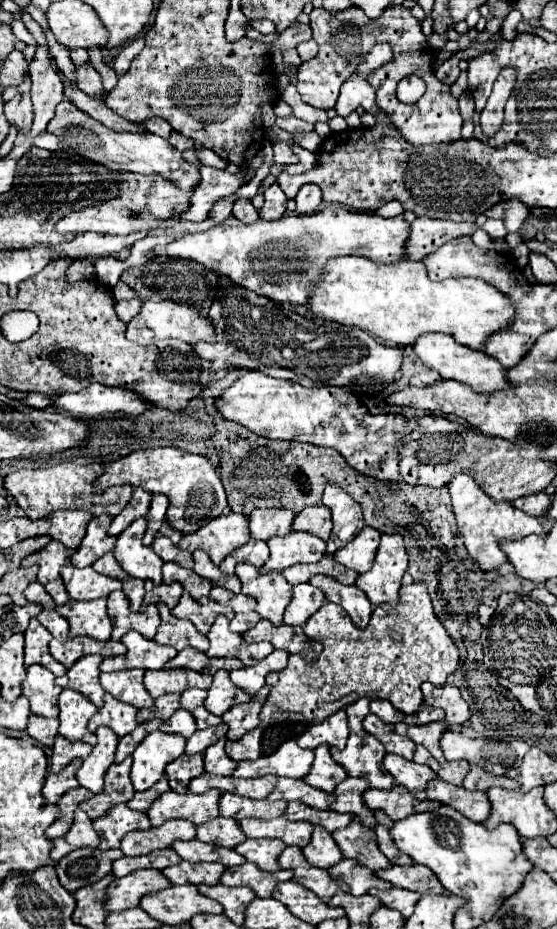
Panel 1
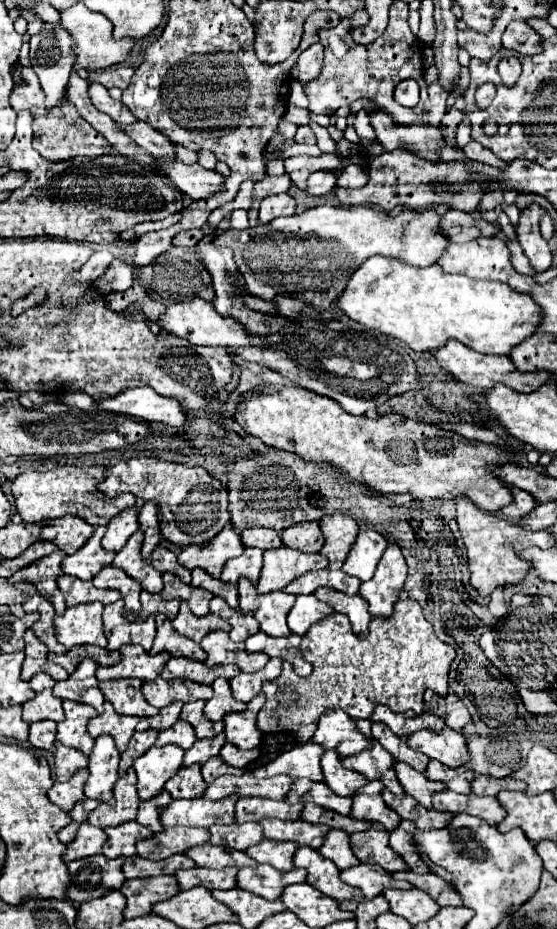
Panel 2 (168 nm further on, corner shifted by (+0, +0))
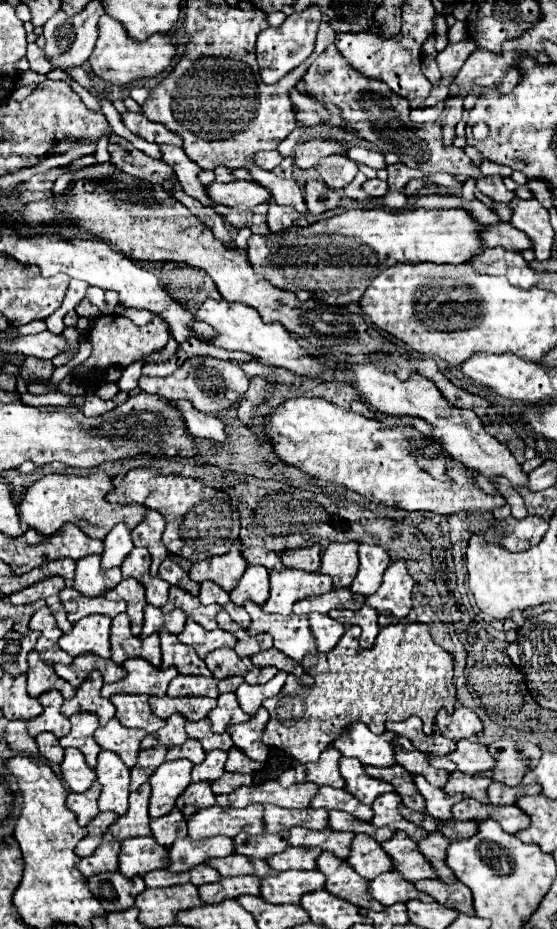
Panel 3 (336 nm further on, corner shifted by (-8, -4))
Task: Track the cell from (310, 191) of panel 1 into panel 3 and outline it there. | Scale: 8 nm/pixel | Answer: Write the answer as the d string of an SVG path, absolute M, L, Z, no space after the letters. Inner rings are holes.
M327 156L317 164L317 172L321 174L321 180L325 182L327 188L331 190L341 190L345 188L357 174L357 164L349 160L347 156Z

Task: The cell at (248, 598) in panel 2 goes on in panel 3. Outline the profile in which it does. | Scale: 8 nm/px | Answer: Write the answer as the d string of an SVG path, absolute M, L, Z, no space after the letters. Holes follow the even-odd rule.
M247 600L245 610L251 616L251 624L249 624L247 632L251 632L251 634L269 632L273 636L273 646L277 650L281 650L283 654L287 654L289 658L301 662L305 654L317 652L311 630L309 630L307 616L267 614L267 612L263 612L261 606L257 606L251 600Z

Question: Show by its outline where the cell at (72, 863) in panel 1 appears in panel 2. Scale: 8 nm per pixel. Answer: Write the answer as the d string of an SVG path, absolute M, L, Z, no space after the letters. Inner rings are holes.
M103 854L73 860L67 864L71 872L71 886L67 890L75 904L83 904L91 898L105 896L111 890L119 890L127 880L123 876L123 858L107 860Z

